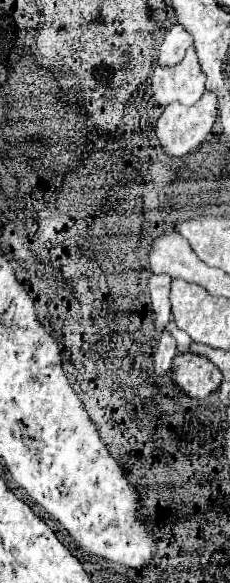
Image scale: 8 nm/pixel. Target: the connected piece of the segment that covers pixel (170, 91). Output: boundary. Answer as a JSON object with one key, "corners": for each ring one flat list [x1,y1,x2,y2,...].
{"corners":[[189,47,185,59,175,67,161,69,157,65,153,69,151,85,151,95,157,107,167,107,171,103,197,103,205,91,205,73,199,67,195,49]]}

